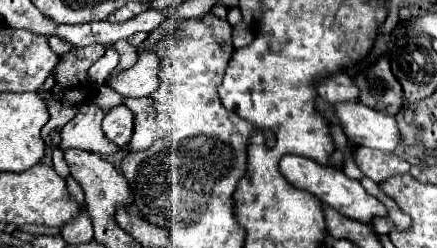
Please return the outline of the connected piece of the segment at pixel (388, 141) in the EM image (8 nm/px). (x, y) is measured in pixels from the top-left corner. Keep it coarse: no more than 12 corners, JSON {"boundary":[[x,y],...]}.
{"boundary":[[361,102],[333,110],[353,144],[395,150],[399,130],[393,116]]}

